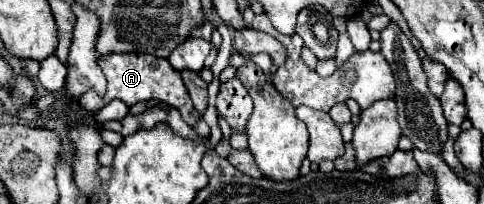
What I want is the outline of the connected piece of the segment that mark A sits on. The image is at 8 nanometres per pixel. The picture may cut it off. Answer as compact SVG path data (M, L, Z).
M109 54L109 56L101 58L101 70L107 78L107 92L103 96L97 96L97 92L85 92L85 96L81 96L81 106L85 110L97 112L103 104L111 102L113 98L123 100L127 106L157 98L157 100L169 104L171 108L177 108L189 126L195 126L199 122L201 116L193 108L193 102L181 80L181 74L171 68L169 60L153 58L149 54Z

